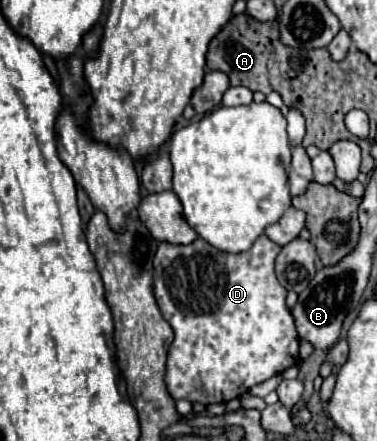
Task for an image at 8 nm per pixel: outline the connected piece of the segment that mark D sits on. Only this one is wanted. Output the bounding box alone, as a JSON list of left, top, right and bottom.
[154,235,298,405]

